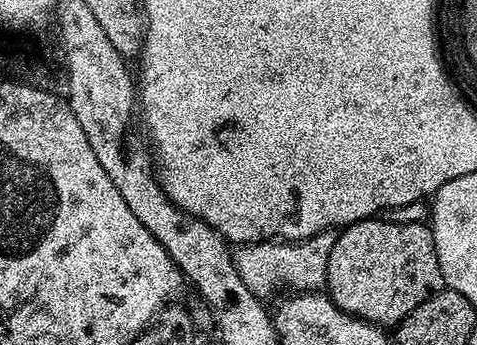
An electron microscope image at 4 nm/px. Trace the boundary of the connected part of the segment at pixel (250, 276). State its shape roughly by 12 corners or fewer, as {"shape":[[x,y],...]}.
{"shape":[[337,234],[255,242],[237,271],[258,298],[325,286]]}

